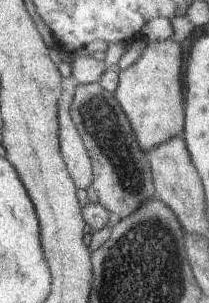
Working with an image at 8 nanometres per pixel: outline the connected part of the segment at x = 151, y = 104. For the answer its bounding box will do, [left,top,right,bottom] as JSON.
[116,40,184,153]

